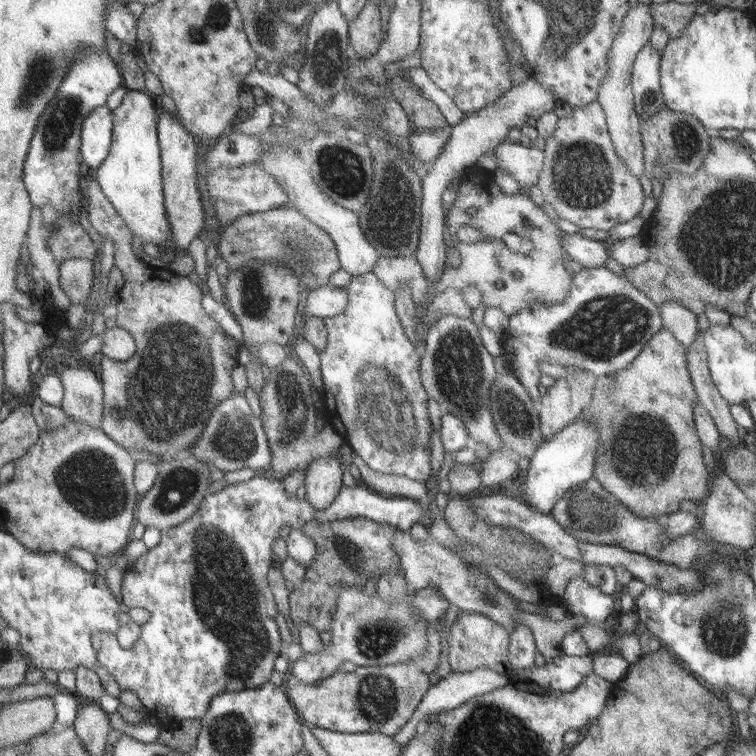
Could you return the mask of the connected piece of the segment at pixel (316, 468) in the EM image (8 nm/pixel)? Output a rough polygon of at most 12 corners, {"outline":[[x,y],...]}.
{"outline":[[322,456],[309,464],[306,500],[328,508],[343,489],[341,459]]}

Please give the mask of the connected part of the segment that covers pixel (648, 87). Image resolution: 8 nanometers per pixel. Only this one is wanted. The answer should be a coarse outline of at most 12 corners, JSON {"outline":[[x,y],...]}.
{"outline":[[648,43],[635,58],[631,87],[641,121],[666,106],[662,54]]}

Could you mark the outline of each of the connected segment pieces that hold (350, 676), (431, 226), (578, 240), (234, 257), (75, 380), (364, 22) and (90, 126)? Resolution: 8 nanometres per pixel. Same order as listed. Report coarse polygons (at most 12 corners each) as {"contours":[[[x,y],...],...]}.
{"contours":[[[426,655],[340,669],[316,684],[291,675],[289,699],[310,727],[394,737],[431,687]],[[533,78],[450,128],[423,178],[415,259],[447,270],[443,194],[527,117],[562,104]],[[563,233],[563,249],[584,268],[604,267],[609,245]],[[294,207],[239,216],[217,249],[229,273],[252,260],[308,290],[342,268],[332,237]],[[92,370],[60,374],[60,409],[100,429],[103,382]],[[368,1],[352,20],[355,58],[368,58],[382,41],[382,5]],[[114,113],[83,120],[84,164],[98,168],[114,143]]]}

